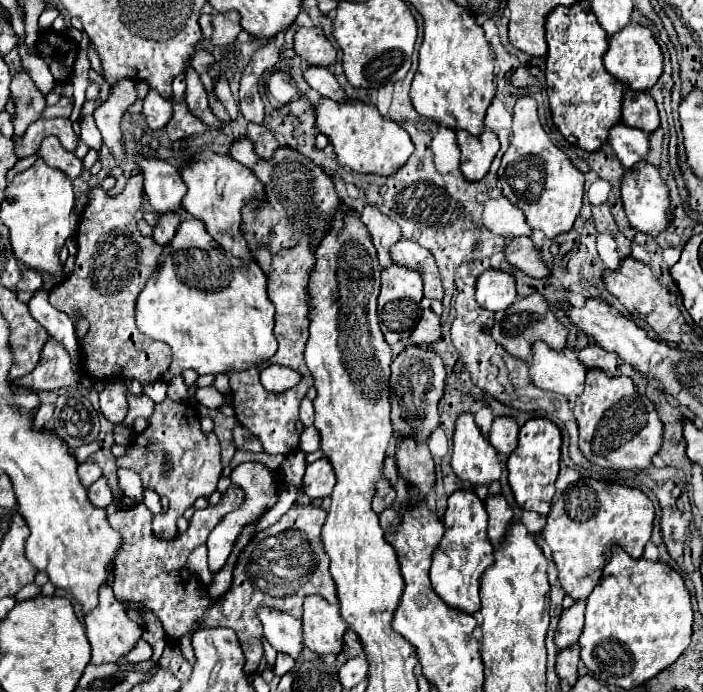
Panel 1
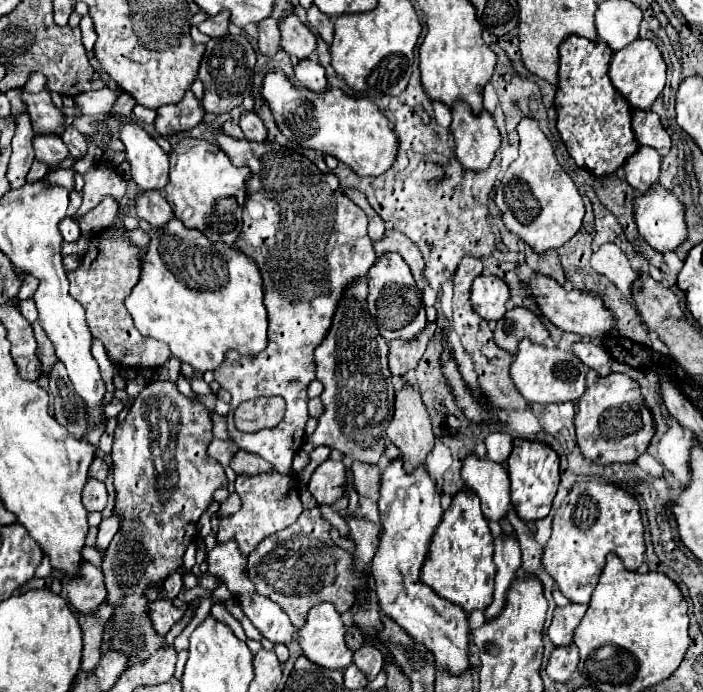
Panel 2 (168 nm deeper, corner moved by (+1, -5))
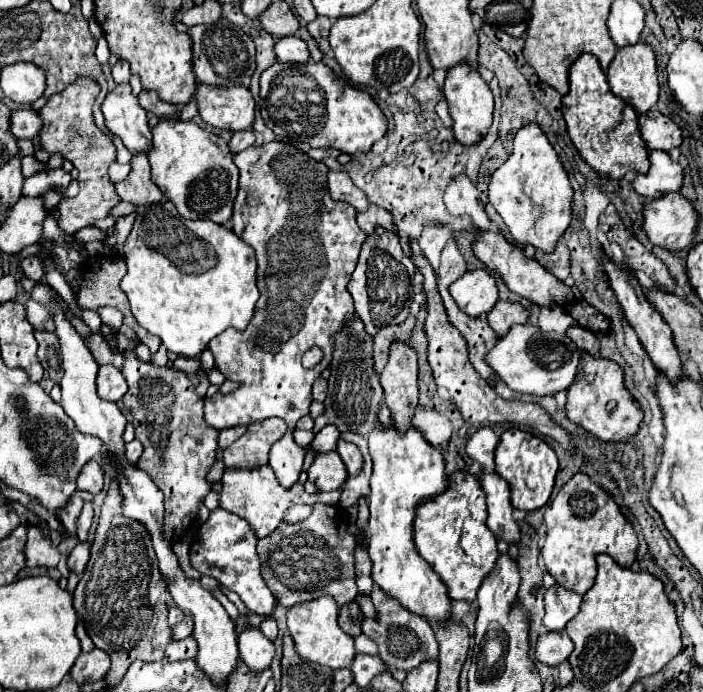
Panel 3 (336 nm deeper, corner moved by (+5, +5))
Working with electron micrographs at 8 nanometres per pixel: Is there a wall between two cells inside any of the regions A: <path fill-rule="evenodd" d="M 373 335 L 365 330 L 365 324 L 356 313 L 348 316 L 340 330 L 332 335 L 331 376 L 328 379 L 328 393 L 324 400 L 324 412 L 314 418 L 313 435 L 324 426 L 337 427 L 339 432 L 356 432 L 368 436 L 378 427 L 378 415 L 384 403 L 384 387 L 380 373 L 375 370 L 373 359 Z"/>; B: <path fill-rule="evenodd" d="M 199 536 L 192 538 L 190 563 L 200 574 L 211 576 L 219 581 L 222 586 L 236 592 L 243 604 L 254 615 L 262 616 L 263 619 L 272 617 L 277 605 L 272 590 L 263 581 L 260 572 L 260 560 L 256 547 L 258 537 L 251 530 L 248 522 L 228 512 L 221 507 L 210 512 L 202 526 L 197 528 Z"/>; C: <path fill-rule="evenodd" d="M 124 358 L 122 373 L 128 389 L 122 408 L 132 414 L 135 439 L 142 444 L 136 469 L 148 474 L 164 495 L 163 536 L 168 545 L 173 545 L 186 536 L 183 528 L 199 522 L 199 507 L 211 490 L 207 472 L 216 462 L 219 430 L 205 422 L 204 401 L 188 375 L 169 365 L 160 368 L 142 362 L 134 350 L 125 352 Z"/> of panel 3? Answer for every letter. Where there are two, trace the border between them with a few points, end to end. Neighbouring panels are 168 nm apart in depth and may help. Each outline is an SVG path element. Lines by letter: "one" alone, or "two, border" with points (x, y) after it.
A: one
B: one
C: one

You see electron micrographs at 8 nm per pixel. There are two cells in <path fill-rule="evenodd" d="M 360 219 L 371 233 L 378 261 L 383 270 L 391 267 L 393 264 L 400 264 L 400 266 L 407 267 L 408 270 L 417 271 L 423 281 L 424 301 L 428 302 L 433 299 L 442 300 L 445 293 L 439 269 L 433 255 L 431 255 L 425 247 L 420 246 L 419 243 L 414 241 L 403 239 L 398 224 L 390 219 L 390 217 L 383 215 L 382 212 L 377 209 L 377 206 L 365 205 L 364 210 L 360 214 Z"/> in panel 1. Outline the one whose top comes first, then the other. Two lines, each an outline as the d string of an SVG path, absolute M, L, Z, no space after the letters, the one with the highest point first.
M365 205L360 219L371 233L380 267L383 270L391 267L395 261L389 258L389 250L402 238L400 227L390 217L383 215L377 206Z
M400 238L400 242L393 244L389 250L389 258L392 258L395 264L420 274L423 281L424 301L442 300L445 293L439 269L433 255L425 247L414 241Z

